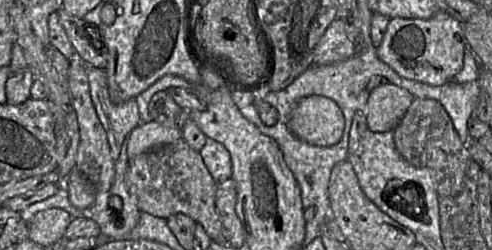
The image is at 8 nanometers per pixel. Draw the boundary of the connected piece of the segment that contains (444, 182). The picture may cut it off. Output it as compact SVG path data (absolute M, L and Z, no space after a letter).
M415 98L392 132L397 151L408 163L435 172L439 197L453 196L459 192L470 156L466 144L461 141L449 114L439 101Z

